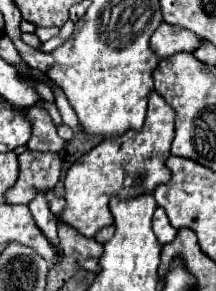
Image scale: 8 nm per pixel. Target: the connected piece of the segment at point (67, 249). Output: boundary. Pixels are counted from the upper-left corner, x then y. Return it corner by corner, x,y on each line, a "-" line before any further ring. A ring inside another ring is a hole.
58,223
58,239
64,255
70,255
76,259
76,263
92,273
100,271
100,255
102,255
102,245
96,239
80,237
72,227

